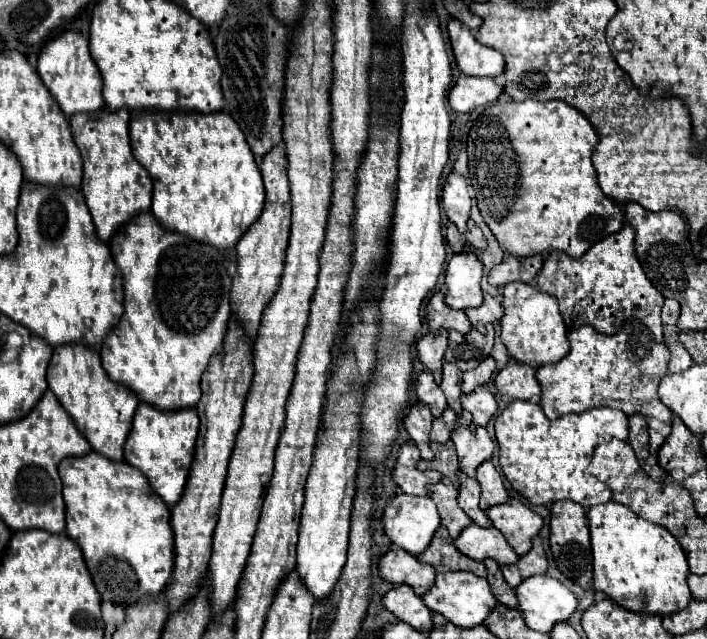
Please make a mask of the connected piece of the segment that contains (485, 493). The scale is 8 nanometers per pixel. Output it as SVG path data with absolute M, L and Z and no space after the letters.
M491 461L479 465L477 469L477 481L481 485L481 507L489 509L493 505L501 505L509 499L509 493L503 485L501 473L495 469L495 465Z

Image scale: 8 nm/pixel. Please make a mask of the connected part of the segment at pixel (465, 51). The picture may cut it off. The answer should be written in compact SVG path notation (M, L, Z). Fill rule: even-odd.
M451 19L447 31L451 37L455 63L461 69L461 73L497 77L505 71L503 55L497 49L483 47L459 19Z

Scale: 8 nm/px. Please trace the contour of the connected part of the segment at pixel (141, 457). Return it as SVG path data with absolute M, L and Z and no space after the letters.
M141 403L133 417L133 429L125 443L125 461L139 469L151 489L171 507L183 495L187 473L195 455L195 441L199 431L199 417L195 409L185 409L179 413L161 413L159 409Z

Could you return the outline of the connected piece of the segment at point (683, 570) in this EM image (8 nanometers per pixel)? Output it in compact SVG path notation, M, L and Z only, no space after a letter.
M607 501L603 505L595 505L587 513L589 531L591 531L591 545L593 545L593 587L603 591L609 599L629 611L645 611L653 615L669 615L681 611L691 601L691 591L687 587L689 565L679 541L661 525L649 523L641 519L625 505L617 501Z

